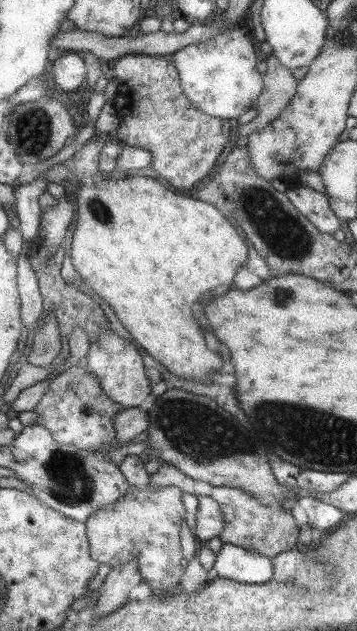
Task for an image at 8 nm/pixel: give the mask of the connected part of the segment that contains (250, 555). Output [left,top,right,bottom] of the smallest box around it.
[211,543,272,585]

